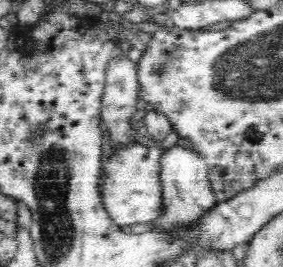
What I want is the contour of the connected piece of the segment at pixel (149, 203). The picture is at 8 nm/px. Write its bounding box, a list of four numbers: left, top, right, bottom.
[101,143,166,228]

